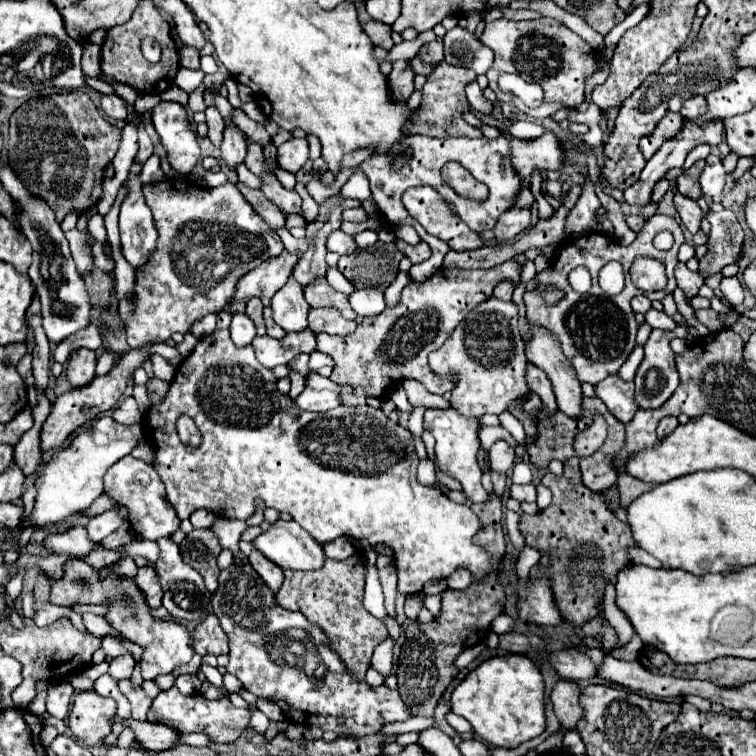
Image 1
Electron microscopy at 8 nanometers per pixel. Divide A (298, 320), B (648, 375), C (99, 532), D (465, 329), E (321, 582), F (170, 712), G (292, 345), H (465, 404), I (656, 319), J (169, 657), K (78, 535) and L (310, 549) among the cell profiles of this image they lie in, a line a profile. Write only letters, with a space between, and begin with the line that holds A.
A
B
C
D H
E
F
G
I
J
K
L

